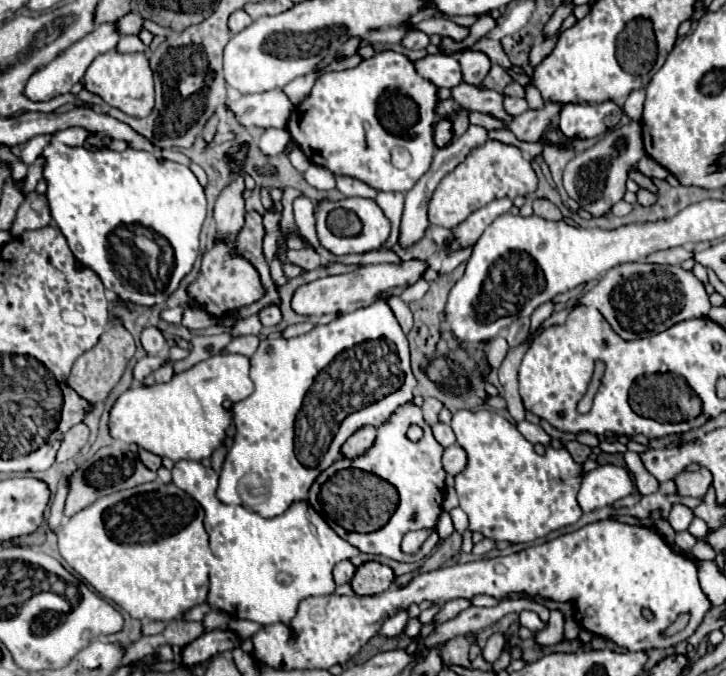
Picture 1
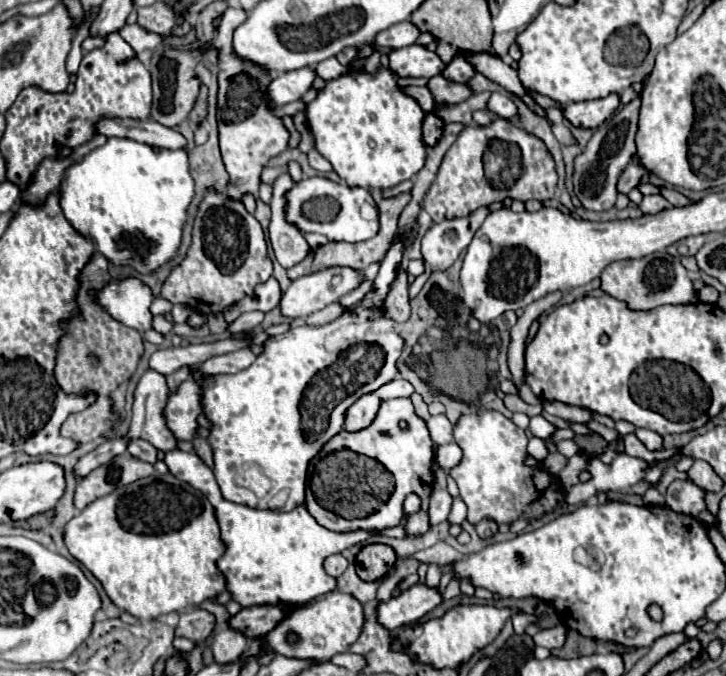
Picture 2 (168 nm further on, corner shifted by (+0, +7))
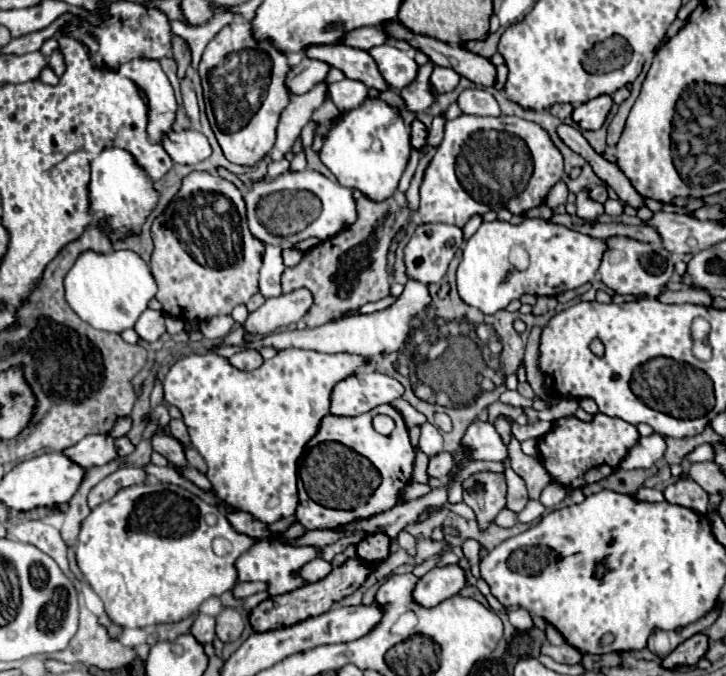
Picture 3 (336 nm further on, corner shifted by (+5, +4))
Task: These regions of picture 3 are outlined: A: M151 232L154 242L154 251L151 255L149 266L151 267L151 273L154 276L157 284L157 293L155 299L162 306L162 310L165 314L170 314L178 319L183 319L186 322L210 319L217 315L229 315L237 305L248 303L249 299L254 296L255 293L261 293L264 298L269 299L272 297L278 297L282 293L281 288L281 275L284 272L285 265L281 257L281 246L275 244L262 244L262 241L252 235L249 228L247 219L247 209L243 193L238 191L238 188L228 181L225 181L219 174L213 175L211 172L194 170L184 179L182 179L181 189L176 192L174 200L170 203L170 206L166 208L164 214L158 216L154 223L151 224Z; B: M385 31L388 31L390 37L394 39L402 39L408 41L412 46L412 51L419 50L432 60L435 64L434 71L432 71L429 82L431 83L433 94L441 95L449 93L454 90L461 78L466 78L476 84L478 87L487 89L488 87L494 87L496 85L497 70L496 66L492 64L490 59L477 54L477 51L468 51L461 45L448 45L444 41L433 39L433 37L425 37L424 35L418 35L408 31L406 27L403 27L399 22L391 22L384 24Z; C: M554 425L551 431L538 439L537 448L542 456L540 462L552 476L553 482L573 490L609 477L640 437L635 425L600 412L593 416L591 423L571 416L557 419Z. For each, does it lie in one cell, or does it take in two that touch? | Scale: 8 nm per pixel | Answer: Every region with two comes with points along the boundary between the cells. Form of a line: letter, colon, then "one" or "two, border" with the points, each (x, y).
A: two, border (265, 244), (258, 275), (259, 291)
B: two, border (435, 65), (438, 64), (452, 68), (461, 77)
C: one

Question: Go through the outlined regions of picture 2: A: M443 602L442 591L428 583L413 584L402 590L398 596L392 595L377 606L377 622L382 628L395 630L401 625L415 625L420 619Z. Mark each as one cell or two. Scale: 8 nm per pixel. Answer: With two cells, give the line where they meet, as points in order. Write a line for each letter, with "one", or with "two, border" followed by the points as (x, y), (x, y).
A: one

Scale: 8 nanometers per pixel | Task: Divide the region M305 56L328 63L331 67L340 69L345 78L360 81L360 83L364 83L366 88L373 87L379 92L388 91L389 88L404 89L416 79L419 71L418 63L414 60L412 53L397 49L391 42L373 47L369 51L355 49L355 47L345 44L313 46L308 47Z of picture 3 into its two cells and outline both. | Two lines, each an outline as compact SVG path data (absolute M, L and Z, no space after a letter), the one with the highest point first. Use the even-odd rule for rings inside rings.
M389 42L373 47L369 52L389 88L401 90L416 79L419 66L410 51L397 49Z
M336 44L308 47L305 56L340 69L345 78L360 81L366 88L373 87L379 92L389 90L388 82L380 74L376 61L369 51L355 49L345 44Z

